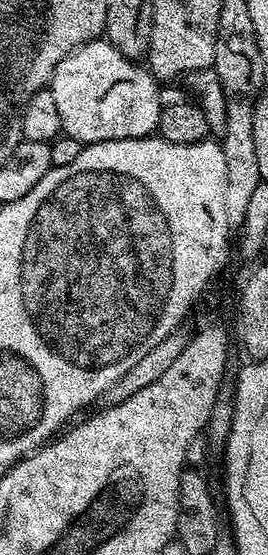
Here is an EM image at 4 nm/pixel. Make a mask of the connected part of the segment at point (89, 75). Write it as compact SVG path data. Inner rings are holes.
M105 38L81 44L74 53L63 58L60 66L56 66L48 87L52 98L56 98L62 132L76 138L84 146L98 144L102 140L141 140L144 136L157 133L164 107L164 100L158 97L159 85L141 63L127 59Z

